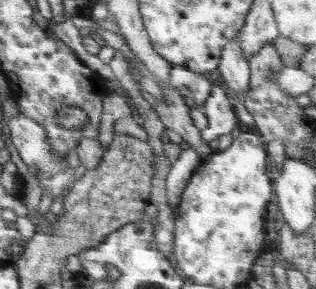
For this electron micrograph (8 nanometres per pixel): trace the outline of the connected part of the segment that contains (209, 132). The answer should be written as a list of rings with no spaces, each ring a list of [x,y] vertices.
[[[213,84],[210,96],[204,101],[202,111],[208,120],[208,127],[201,130],[203,140],[208,144],[220,135],[232,133],[240,125],[228,93],[220,85]]]

